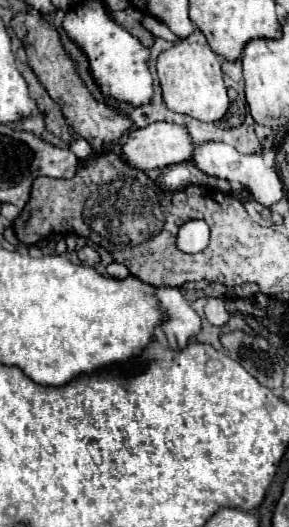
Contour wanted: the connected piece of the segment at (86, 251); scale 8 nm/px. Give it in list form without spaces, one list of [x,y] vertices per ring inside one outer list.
[[[84,246],[84,248],[80,248],[78,250],[78,258],[80,258],[80,262],[84,262],[84,264],[96,264],[96,262],[100,262],[100,256],[98,256],[98,252],[94,250],[94,248],[90,248],[90,246]]]

